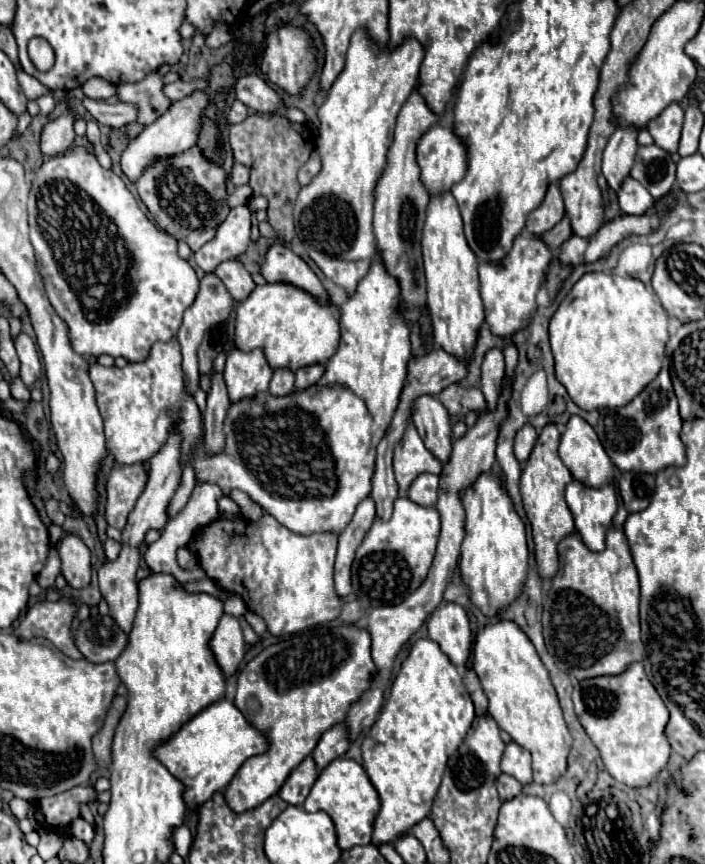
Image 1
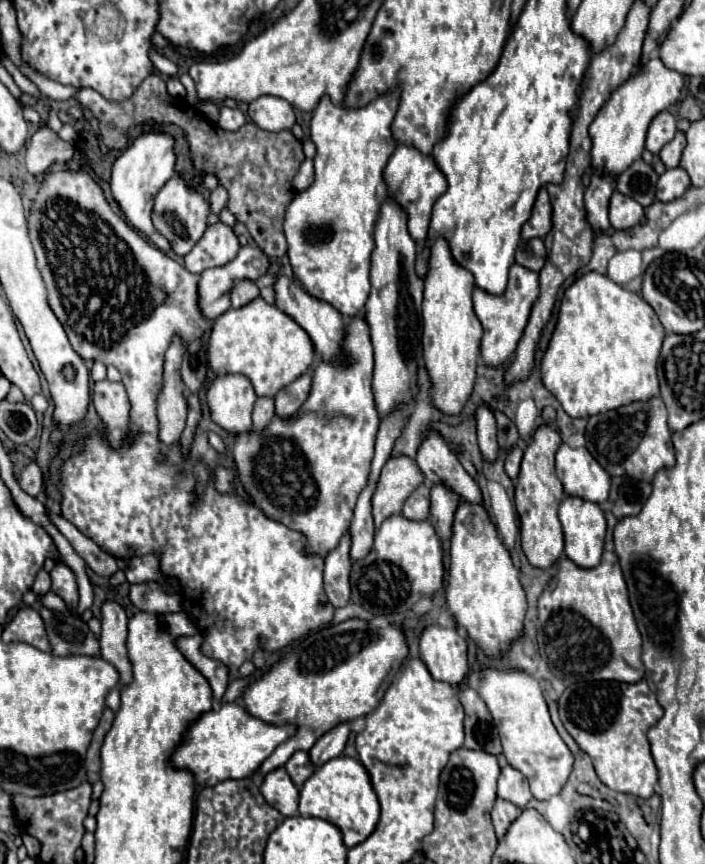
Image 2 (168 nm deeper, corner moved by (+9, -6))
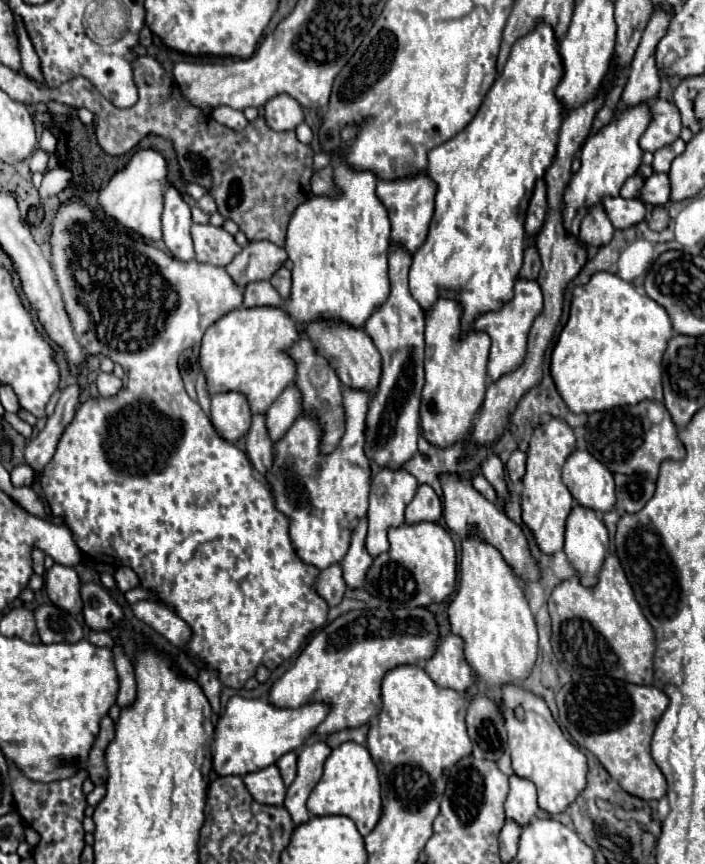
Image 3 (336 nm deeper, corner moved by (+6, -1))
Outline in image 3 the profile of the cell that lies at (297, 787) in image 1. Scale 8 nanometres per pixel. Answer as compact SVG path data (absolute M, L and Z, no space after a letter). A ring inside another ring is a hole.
M267 766L263 770L251 772L243 776L245 788L253 796L255 802L259 804L269 804L269 806L281 806L285 800L285 784L281 782L281 774L277 766Z

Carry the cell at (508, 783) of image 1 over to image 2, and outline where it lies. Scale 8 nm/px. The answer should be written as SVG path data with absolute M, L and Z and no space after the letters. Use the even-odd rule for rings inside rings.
M496 797L494 801L494 807L492 807L492 823L494 823L494 829L496 829L496 835L502 837L506 833L506 827L518 817L518 807L506 799L500 799Z

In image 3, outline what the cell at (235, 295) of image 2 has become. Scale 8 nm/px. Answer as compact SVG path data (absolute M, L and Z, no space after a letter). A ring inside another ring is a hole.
M251 282L245 286L245 302L243 302L245 308L255 308L255 306L279 308L281 304L283 298L269 282Z

